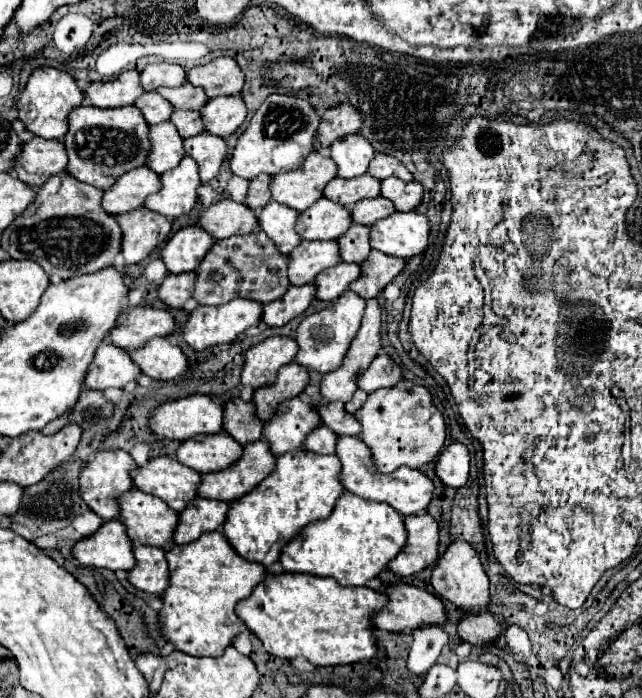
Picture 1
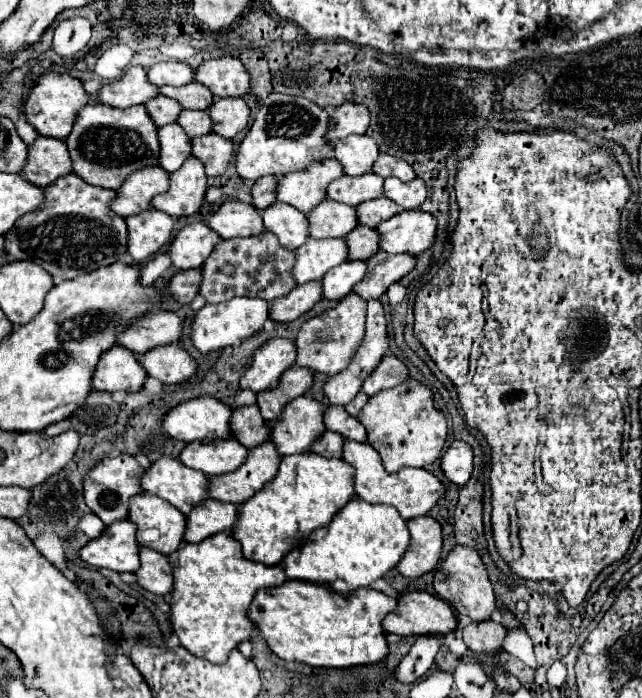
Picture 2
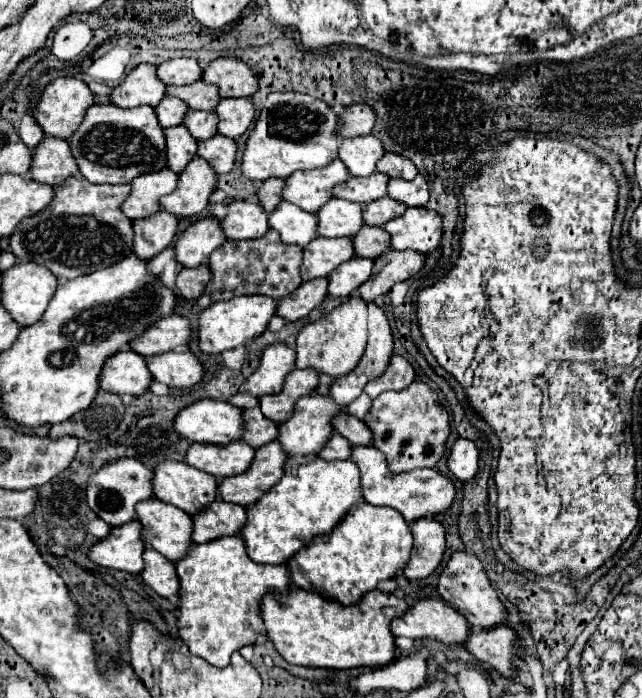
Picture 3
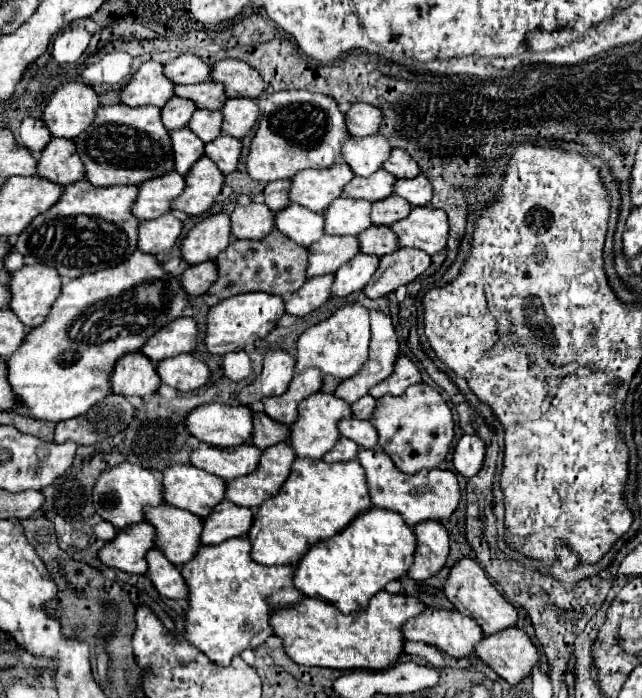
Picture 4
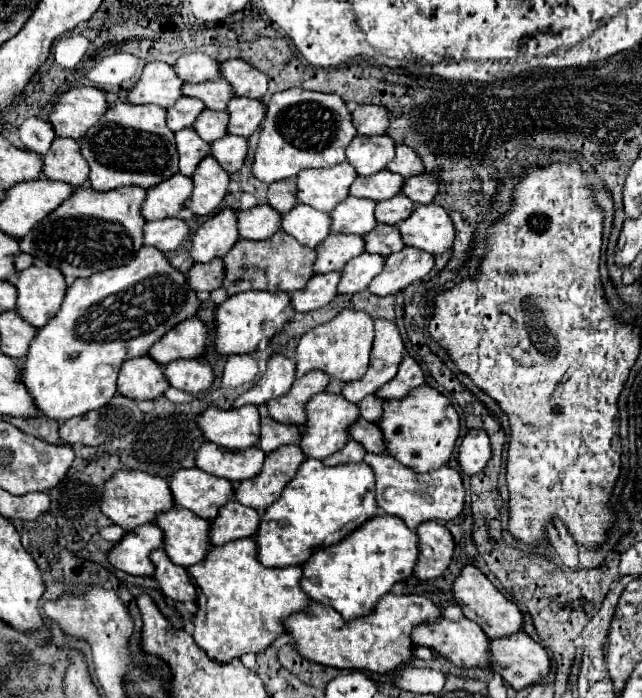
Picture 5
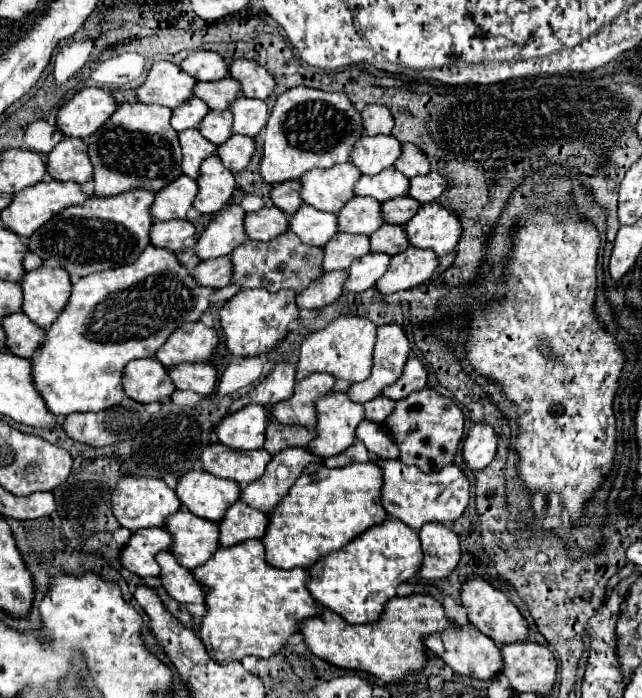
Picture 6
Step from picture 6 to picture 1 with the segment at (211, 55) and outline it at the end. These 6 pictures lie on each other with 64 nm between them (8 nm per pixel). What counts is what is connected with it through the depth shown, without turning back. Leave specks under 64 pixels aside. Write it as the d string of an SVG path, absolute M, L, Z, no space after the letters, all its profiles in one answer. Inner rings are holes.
M158 62L150 64L140 74L140 84L146 92L152 92L160 86L180 86L186 82L186 70L178 64Z

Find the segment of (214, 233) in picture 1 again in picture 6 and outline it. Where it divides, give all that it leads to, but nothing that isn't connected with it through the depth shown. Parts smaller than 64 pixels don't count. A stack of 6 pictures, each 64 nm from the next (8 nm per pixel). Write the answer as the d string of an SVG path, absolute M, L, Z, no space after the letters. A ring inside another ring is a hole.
M264 206L244 216L244 230L248 238L268 242L288 230L288 218L276 206L270 206L270 208Z

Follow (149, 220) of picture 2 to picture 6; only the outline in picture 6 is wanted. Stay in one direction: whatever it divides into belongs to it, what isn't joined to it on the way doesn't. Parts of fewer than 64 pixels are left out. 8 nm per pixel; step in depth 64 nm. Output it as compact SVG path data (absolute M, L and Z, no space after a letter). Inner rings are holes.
M170 220L170 222L154 222L150 232L150 244L178 252L182 250L186 238L194 238L194 226L188 220Z

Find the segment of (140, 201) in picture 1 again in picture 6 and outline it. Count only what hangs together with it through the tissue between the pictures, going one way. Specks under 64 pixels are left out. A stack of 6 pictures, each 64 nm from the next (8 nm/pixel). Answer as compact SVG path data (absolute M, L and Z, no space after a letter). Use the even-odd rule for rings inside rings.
M178 176L168 188L160 188L160 192L154 194L152 202L152 218L154 220L174 220L174 218L186 218L186 212L192 208L194 196L198 192L196 180L188 176Z

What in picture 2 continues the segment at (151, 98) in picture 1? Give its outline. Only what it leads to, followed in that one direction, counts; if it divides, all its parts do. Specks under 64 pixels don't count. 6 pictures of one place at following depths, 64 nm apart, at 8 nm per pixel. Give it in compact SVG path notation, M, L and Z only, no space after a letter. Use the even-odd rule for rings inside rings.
M162 94L154 96L144 106L146 106L146 112L156 126L166 126L170 122L176 122L176 118L180 114L180 104L168 96L162 96Z

